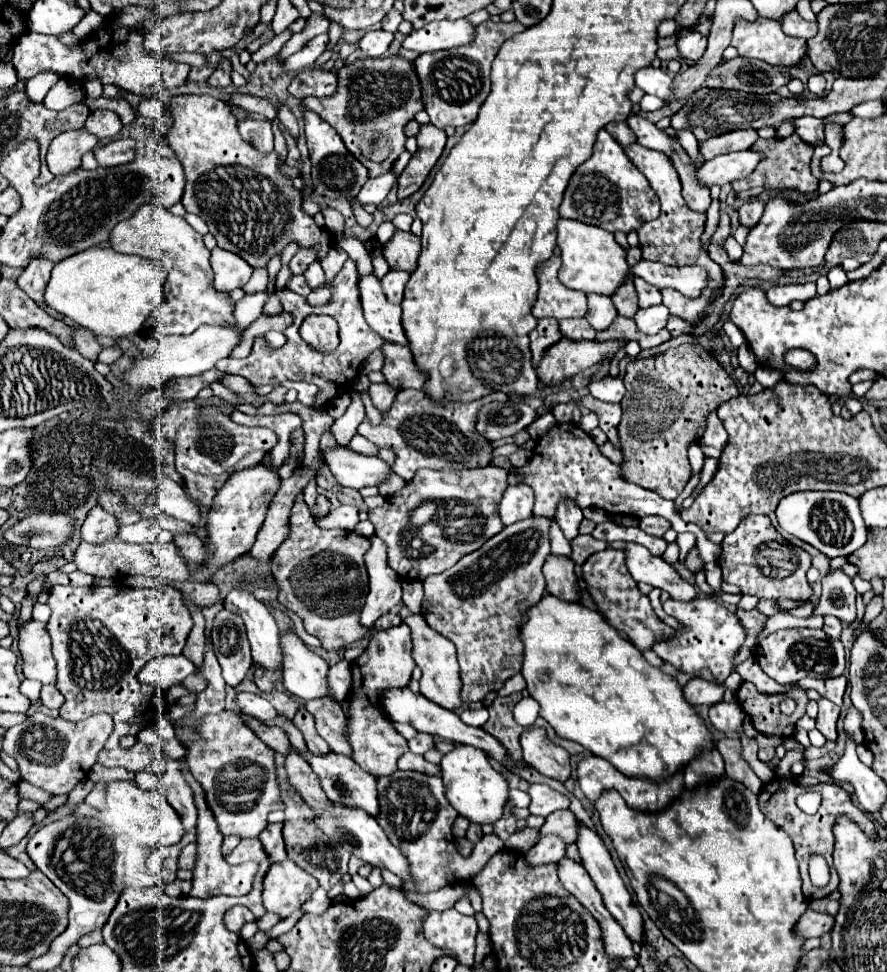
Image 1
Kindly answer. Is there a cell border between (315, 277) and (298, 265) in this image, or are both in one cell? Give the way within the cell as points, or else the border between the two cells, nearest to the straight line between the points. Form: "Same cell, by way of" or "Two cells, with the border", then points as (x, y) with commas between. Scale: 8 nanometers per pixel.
Two cells, with the border (303, 274), (306, 272), (306, 269), (308, 269), (308, 267), (312, 263), (319, 261)

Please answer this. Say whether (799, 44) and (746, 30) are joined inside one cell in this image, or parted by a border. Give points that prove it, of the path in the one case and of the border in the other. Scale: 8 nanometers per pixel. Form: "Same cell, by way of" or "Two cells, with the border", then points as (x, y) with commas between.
Same cell, by way of (778, 42)

